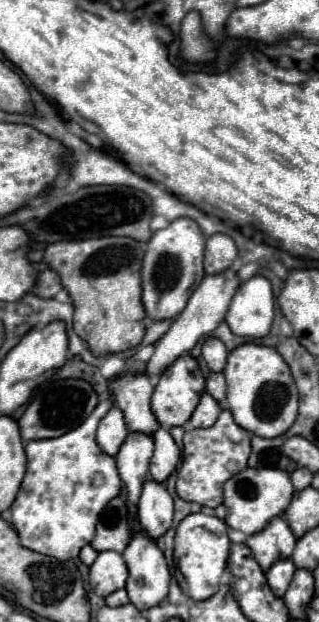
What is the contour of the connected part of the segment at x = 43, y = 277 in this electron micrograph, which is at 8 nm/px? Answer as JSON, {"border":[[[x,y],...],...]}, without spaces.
{"border":[[[46,269],[38,275],[38,295],[44,297],[44,299],[50,299],[54,297],[58,291],[62,291],[62,281],[60,281],[60,275],[54,271],[54,269]]]}

